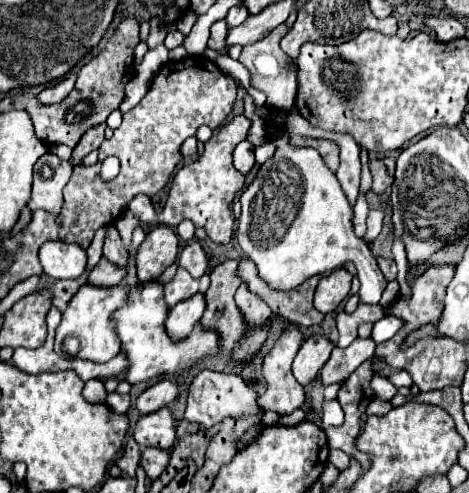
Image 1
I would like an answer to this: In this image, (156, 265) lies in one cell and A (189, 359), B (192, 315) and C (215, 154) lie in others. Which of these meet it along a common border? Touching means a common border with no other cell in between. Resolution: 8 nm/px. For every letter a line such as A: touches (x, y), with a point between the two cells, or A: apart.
A: touches (147, 282)
B: apart
C: touches (167, 225)

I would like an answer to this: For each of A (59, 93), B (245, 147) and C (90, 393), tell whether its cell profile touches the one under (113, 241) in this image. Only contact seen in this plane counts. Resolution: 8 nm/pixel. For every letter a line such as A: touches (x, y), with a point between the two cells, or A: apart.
A: apart
B: apart
C: apart

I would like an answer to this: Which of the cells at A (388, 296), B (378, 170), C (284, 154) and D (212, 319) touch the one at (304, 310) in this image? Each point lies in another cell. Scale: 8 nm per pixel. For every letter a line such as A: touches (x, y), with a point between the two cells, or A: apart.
A: apart
B: apart
C: touches (268, 283)
D: touches (237, 273)

